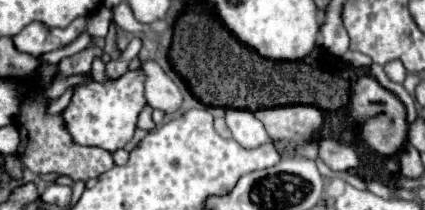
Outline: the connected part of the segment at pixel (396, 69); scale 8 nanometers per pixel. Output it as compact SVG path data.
M394 60L394 62L386 64L386 66L384 66L384 72L386 72L386 76L388 76L392 82L398 82L398 84L402 84L404 78L406 78L406 74L408 74L400 60Z

